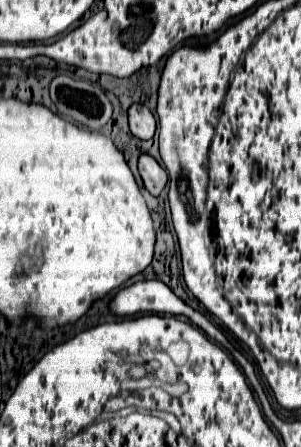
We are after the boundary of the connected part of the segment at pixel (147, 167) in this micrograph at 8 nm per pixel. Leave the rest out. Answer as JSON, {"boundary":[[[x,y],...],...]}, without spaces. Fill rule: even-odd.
{"boundary":[[[144,153],[140,159],[138,159],[138,169],[140,169],[140,175],[142,175],[142,181],[144,181],[144,187],[154,195],[162,195],[166,183],[168,183],[168,175],[166,171],[158,165],[158,161],[154,157],[150,157],[148,153]]]}

